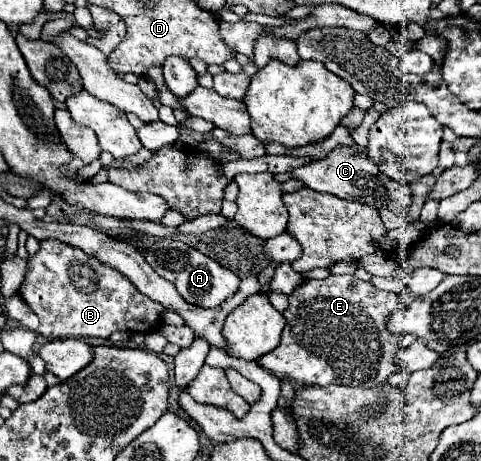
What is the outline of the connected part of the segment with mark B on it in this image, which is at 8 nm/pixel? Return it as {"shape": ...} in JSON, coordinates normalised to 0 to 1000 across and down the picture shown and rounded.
{"shape":[[[87,521],[83,542],[58,568],[54,603],[37,633],[83,690],[79,725],[104,738],[121,733],[229,733],[233,720],[316,720],[337,703],[341,664],[287,638],[283,620],[245,586],[212,577],[179,547],[121,525]]]}

